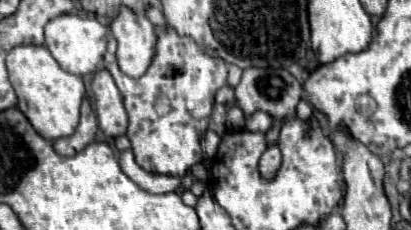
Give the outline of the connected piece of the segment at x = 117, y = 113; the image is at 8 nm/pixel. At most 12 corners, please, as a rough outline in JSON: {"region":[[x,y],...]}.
{"region":[[107,70],[91,82],[99,128],[107,136],[127,130],[121,94]]}

